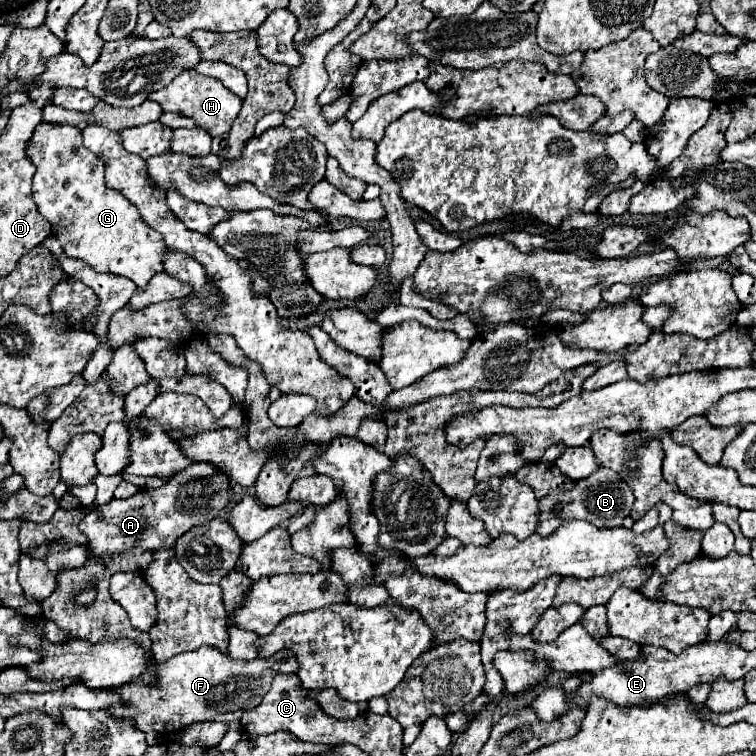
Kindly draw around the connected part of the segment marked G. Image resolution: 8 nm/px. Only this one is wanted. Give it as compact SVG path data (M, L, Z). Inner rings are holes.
M40 123L26 145L26 157L36 165L32 197L38 205L38 211L52 223L52 235L60 241L64 255L82 259L96 271L110 271L116 275L130 277L140 289L154 277L154 273L164 271L166 259L166 245L162 235L150 229L138 209L118 191L106 187L104 183L104 165L102 161L82 145L82 131L74 125L54 125L54 123Z

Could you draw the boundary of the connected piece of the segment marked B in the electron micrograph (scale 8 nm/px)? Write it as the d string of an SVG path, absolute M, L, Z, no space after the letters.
M600 467L590 477L578 481L574 485L574 489L552 491L546 497L542 497L538 501L538 505L540 505L540 517L538 517L538 525L536 525L536 535L544 537L548 533L554 533L554 529L558 529L558 525L572 521L572 519L584 519L584 521L596 525L598 529L620 527L622 521L630 515L630 509L634 505L634 493L618 477L618 473L614 473L612 469Z

